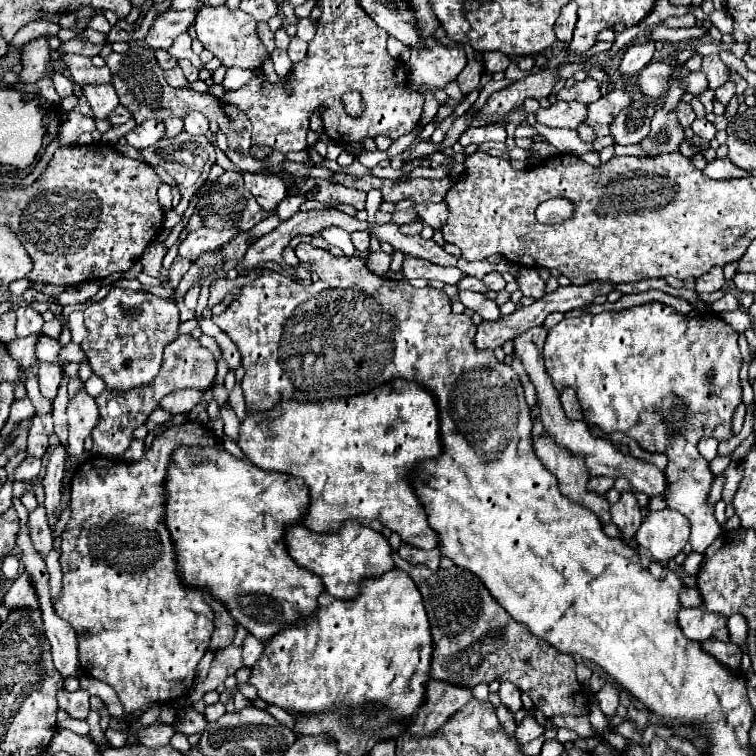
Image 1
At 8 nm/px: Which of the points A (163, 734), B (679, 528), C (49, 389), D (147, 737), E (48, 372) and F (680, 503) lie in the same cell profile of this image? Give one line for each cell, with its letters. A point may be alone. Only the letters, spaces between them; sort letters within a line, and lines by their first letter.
A D
B
C E
F

